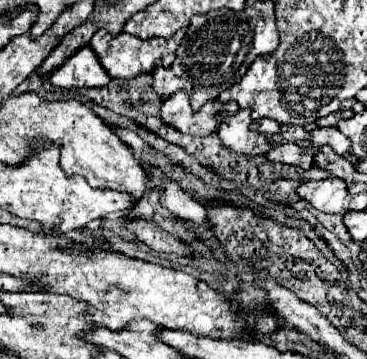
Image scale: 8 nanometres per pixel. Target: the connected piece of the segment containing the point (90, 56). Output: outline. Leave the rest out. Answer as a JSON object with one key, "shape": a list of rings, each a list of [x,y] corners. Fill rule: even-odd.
{"shape":[[[84,45],[50,73],[50,81],[58,87],[104,87],[110,75],[100,67],[92,47]]]}

